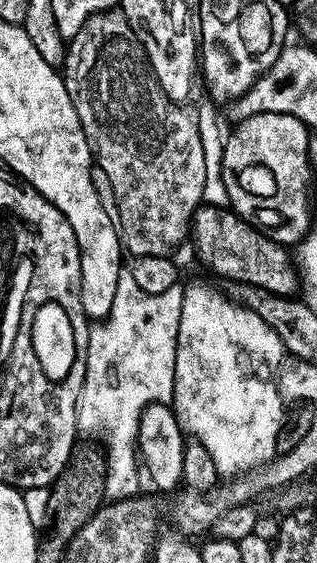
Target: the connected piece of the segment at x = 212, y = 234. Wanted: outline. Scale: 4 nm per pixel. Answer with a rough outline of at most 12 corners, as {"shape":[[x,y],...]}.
{"shape":[[203,205],[198,259],[222,281],[297,296],[285,246],[247,219]]}

